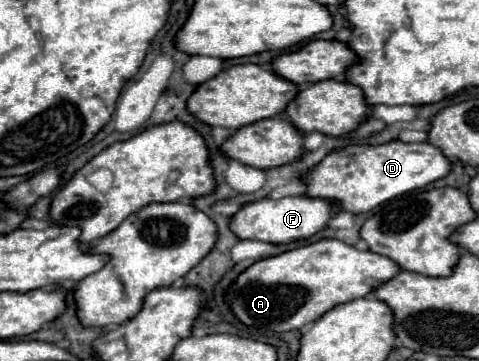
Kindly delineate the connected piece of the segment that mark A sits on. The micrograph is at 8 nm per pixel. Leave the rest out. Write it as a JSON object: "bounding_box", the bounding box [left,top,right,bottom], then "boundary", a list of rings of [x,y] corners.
{"bounding_box":[228,239,400,333],"boundary":[[[320,239],[248,267],[234,283],[228,303],[232,303],[234,315],[244,325],[258,327],[260,331],[282,333],[314,323],[336,305],[370,295],[400,271],[400,265],[384,255],[360,251],[338,239]]]}

